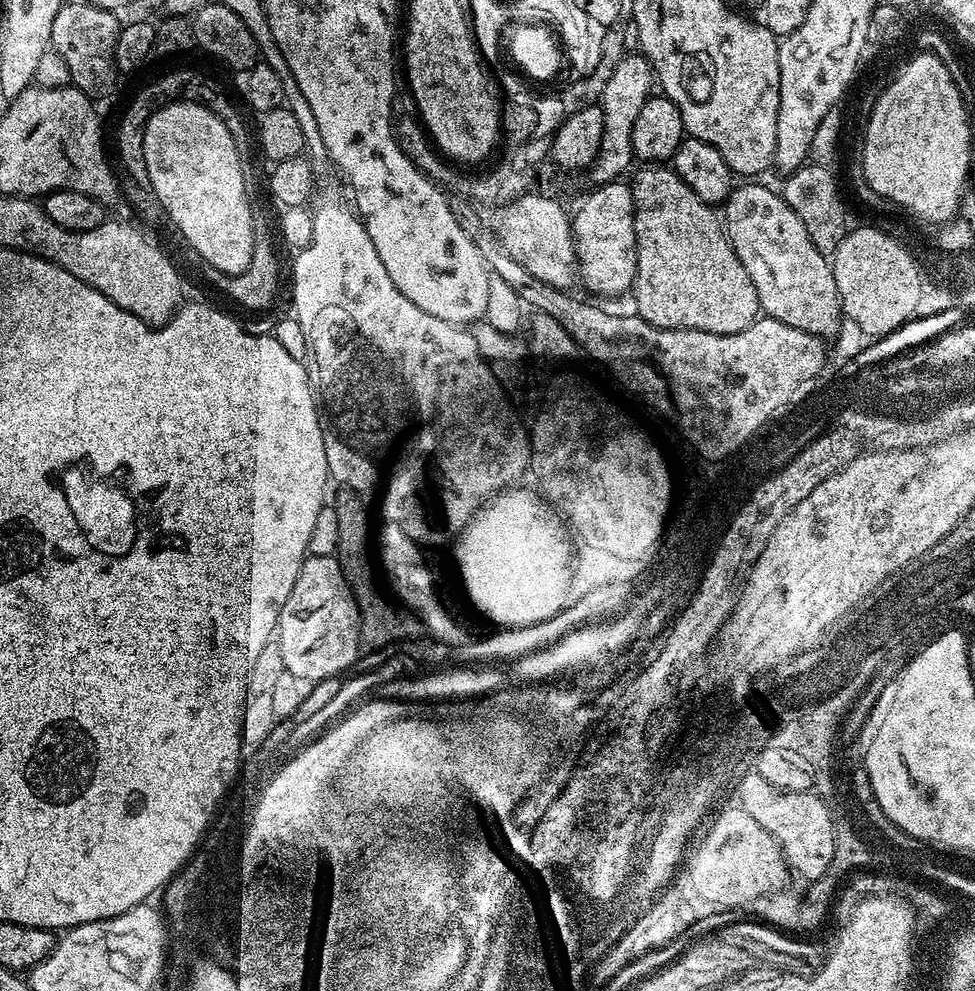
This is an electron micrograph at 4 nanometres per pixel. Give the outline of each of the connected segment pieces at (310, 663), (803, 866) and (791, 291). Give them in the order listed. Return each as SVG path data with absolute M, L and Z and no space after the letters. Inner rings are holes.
M305 556L302 570L294 576L294 590L282 606L274 637L281 648L284 670L294 678L317 682L339 677L355 665L353 648L362 648L360 608L356 593L336 556Z
M749 770L738 785L740 794L739 807L762 830L769 832L780 843L780 851L784 859L788 861L788 867L796 872L805 882L813 882L822 879L822 871L829 858L835 854L835 828L831 821L830 810L827 809L823 798L812 790L807 792L783 792L778 786L770 786L762 774Z
M744 182L741 188L740 185L733 187L732 191L728 193L728 199L722 205L722 219L724 221L724 230L728 234L728 240L734 246L734 250L738 254L742 266L746 266L746 274L750 274L750 282L754 282L754 290L758 290L760 311L767 319L786 322L798 330L806 330L806 334L829 338L828 336L834 335L839 330L840 320L842 321L840 295L838 294L838 286L834 282L834 274L832 273L829 257L825 253L820 252L818 246L814 246L814 242L810 242L810 234L806 234L806 226L802 226L802 218L798 218L798 214L794 214L794 210L790 210L790 206L784 201L783 195L777 189L775 192L774 189L767 188L764 184L752 183L756 182Z

